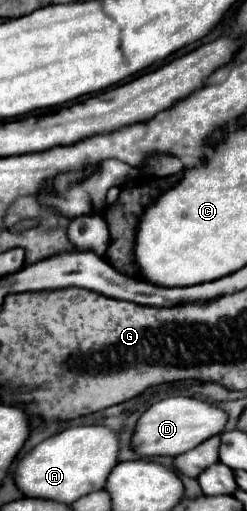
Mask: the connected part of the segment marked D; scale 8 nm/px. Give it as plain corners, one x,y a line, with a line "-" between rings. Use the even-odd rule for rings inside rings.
170,396
152,404
140,416
136,432
132,436
132,448
138,456
144,456
144,458
178,456
202,444
206,438
222,434
226,422
228,422
228,414
214,404
208,404
200,398
190,398
190,396

